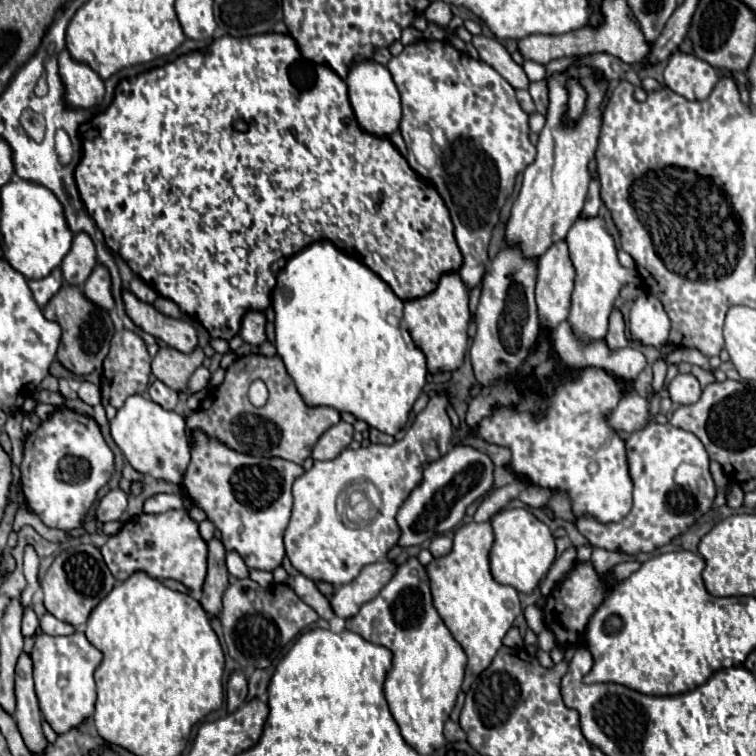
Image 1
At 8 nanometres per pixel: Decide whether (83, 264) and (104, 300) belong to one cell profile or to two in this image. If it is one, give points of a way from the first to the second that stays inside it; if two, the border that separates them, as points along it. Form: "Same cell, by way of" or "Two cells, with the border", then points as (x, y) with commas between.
Two cells, with the border (80, 288), (86, 282), (86, 279), (90, 277), (92, 271), (94, 271), (94, 267), (96, 267), (97, 264)

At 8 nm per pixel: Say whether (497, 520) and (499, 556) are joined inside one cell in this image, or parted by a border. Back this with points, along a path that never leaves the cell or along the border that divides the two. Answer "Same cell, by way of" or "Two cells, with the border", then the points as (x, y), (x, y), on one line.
Same cell, by way of (503, 550)

